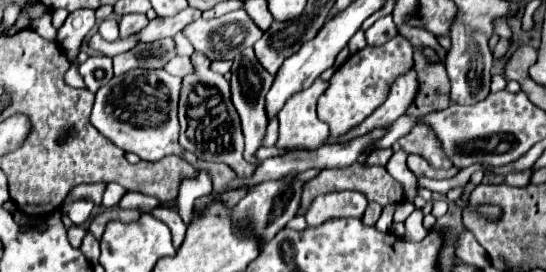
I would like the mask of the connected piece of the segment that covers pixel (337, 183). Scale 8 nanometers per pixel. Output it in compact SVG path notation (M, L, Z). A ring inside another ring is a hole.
M352 164L352 168L324 168L314 180L304 184L304 192L302 192L302 202L298 208L296 216L304 216L304 212L308 210L308 204L312 204L312 200L324 192L340 192L340 190L356 190L356 192L364 192L364 196L368 196L368 202L378 202L380 206L386 204L400 204L404 200L404 190L400 186L400 182L396 182L384 166L362 166L362 164Z

